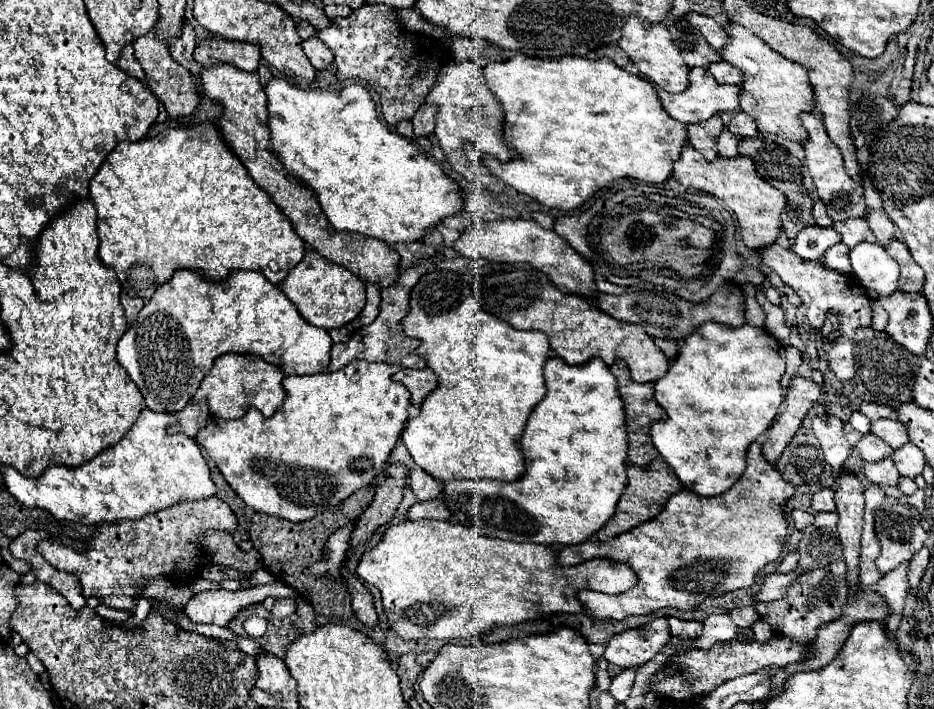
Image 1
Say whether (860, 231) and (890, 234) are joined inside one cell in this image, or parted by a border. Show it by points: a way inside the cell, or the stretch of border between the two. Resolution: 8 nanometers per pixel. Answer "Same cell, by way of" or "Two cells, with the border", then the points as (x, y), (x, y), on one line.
Two cells, with the border (865, 218), (866, 222), (868, 222), (868, 224), (870, 225), (872, 232), (874, 232), (874, 234), (876, 235), (877, 243)

